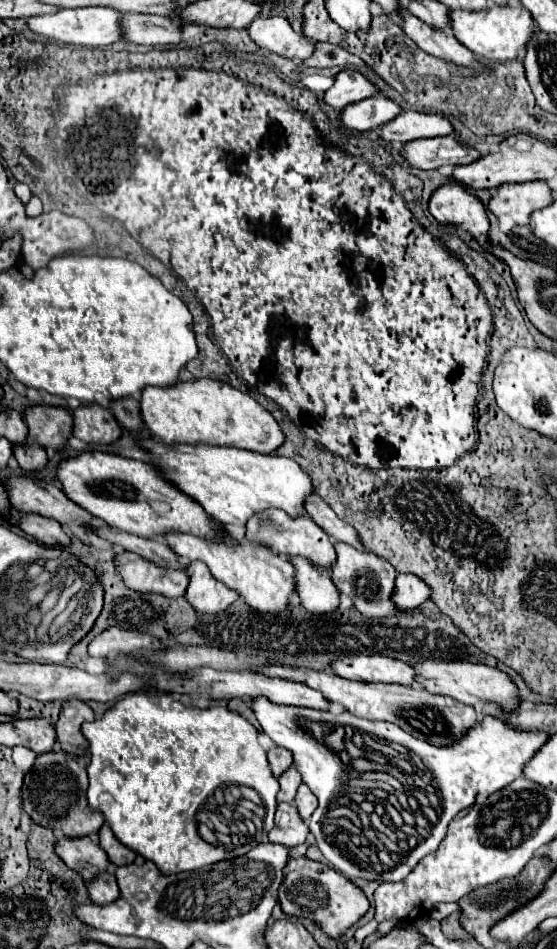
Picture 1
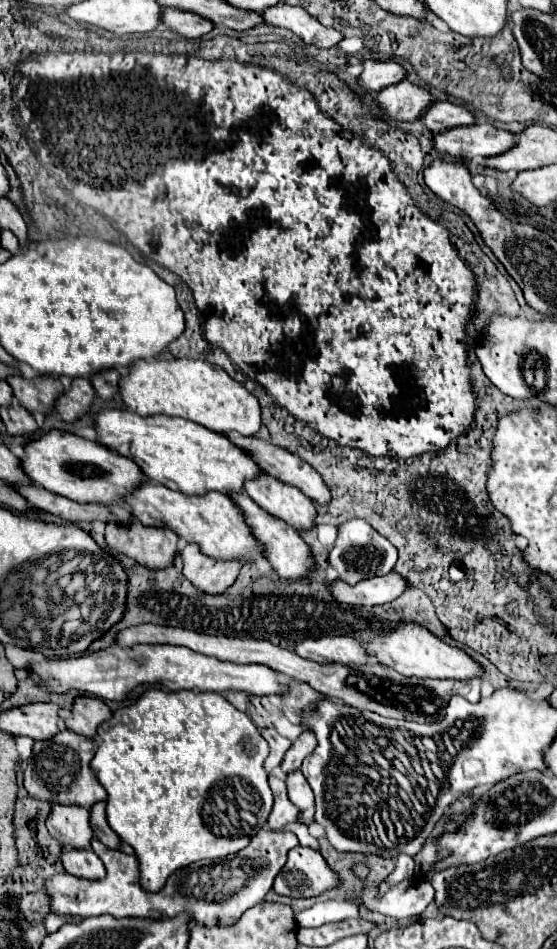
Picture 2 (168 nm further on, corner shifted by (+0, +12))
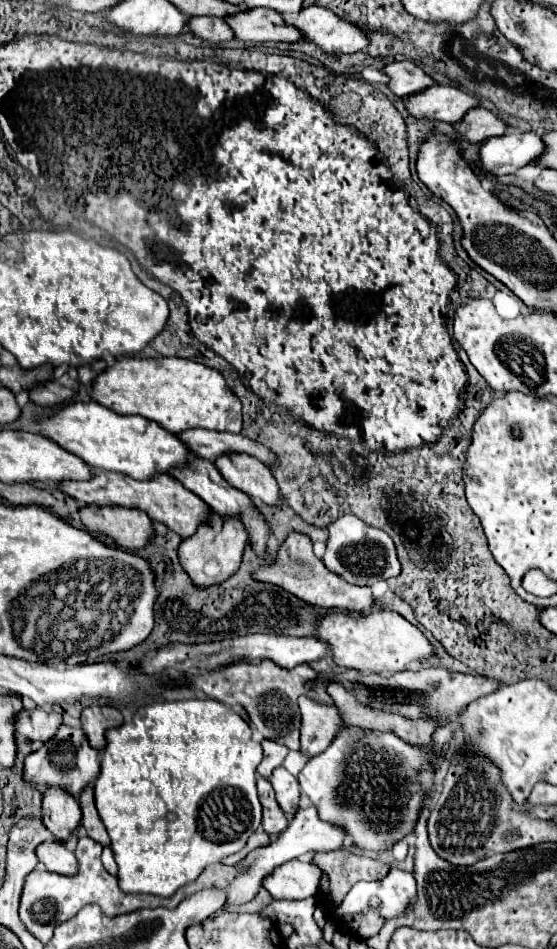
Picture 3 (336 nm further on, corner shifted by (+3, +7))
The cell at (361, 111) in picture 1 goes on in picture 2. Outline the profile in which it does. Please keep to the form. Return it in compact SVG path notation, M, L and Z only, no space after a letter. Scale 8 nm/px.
M399 81L383 91L375 93L375 103L393 121L415 121L425 107L435 101L427 89L421 89L409 81Z

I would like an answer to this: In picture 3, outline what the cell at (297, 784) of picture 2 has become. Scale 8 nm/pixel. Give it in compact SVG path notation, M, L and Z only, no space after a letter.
M276 768L272 772L270 778L274 790L276 790L276 802L280 804L280 808L284 812L296 812L298 804L300 804L300 788L298 788L298 780L286 770L286 768Z

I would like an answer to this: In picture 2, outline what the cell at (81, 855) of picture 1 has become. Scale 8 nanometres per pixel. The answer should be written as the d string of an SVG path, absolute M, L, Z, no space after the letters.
M53 805L47 829L65 849L87 849L93 839L89 811L83 807Z

